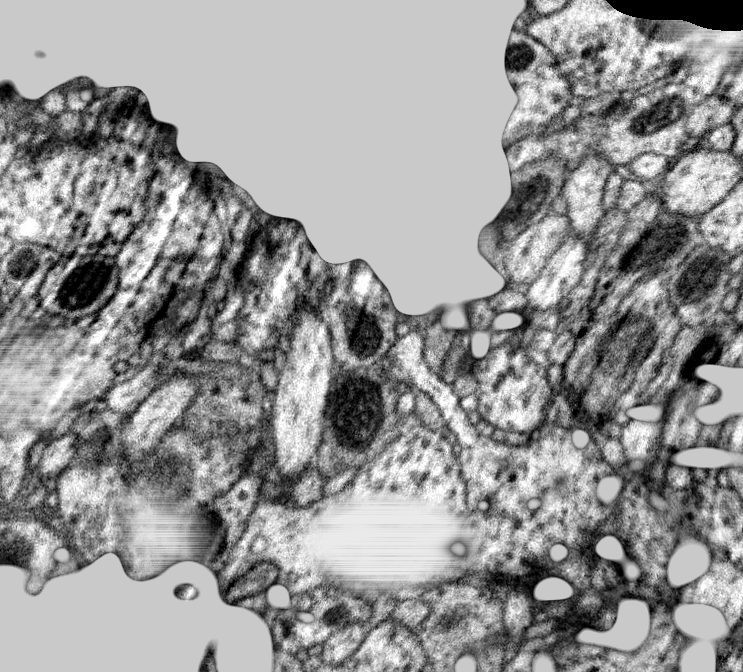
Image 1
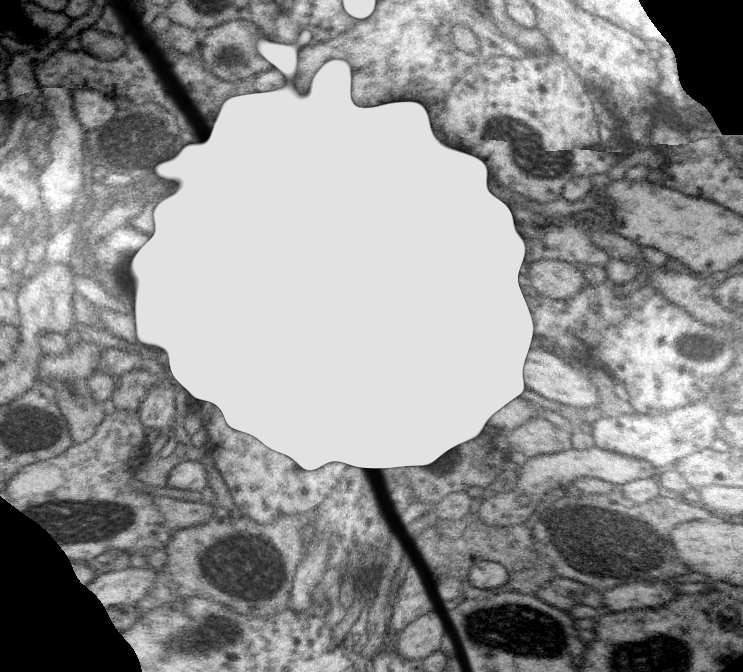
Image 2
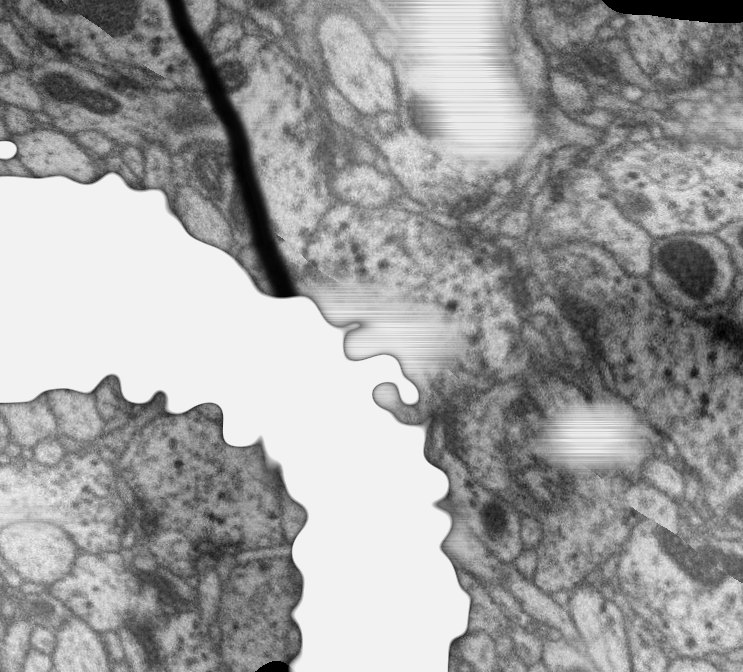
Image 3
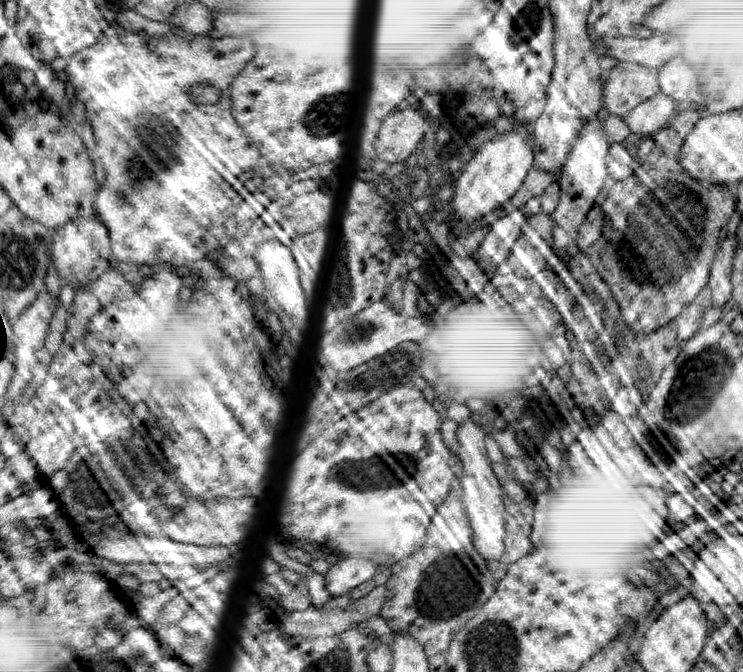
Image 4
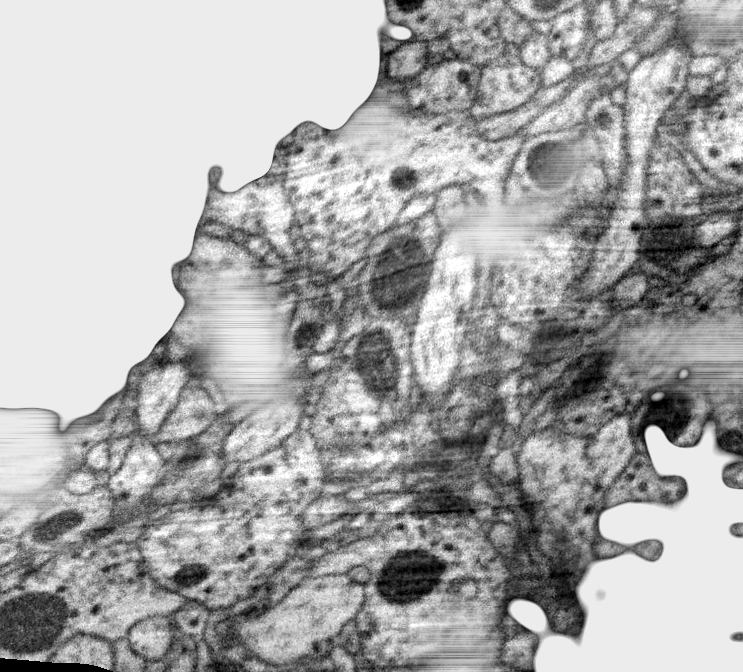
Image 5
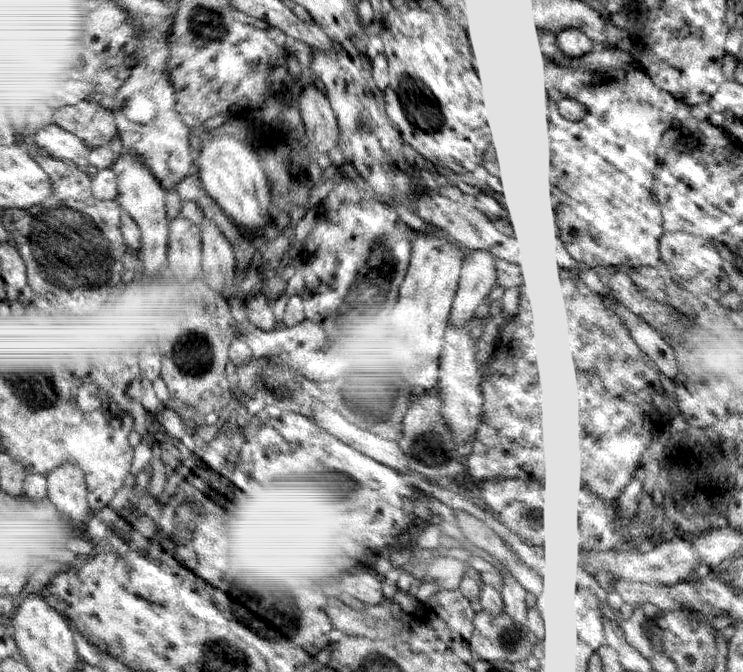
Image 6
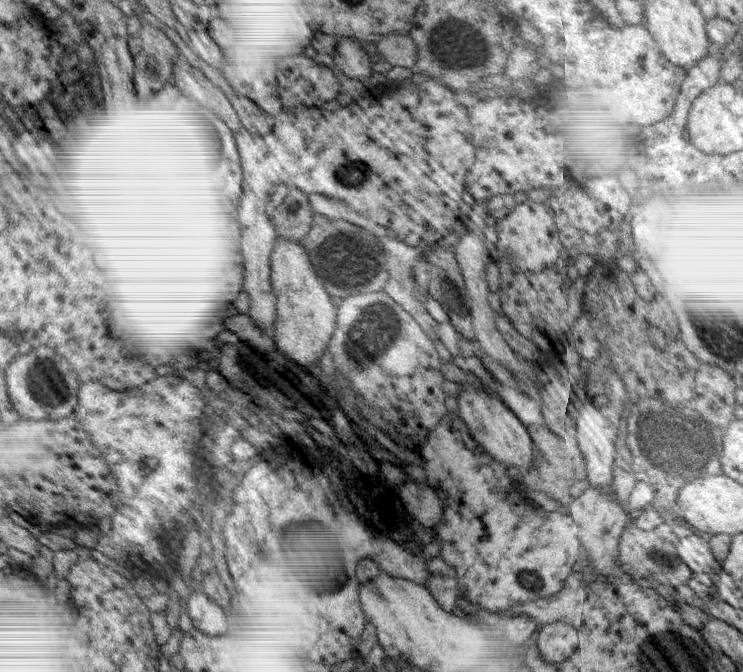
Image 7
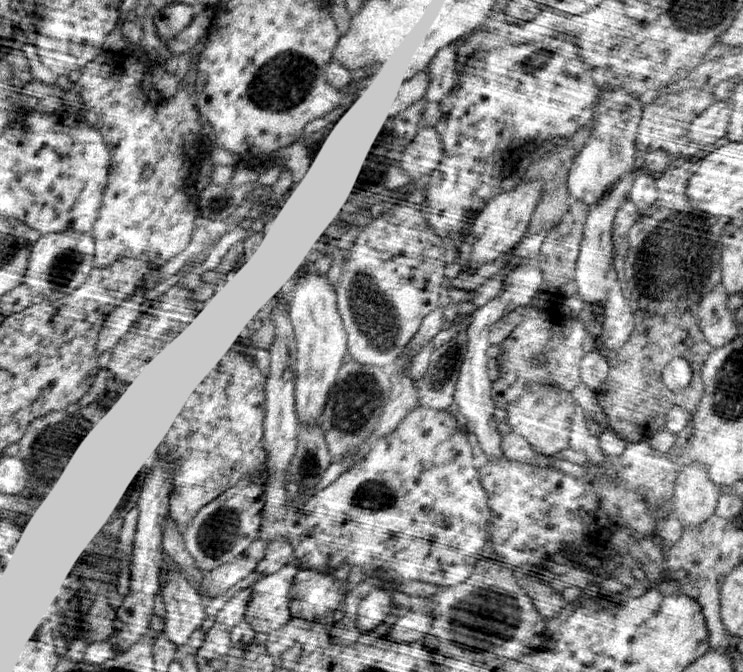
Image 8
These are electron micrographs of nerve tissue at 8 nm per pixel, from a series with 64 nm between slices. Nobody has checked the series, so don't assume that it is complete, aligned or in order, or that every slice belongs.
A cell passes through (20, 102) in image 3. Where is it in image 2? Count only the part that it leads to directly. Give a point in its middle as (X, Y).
(731, 501)

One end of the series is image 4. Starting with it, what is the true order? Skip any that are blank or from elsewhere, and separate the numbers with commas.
4, 6, 2, 8, 7, 5, 1, 3

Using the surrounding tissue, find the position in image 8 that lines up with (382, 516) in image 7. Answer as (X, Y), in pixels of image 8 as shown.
(380, 144)

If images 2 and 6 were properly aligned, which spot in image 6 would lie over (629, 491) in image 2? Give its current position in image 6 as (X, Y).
(109, 199)

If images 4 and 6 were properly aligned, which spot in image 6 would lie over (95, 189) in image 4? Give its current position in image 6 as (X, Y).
(661, 205)

